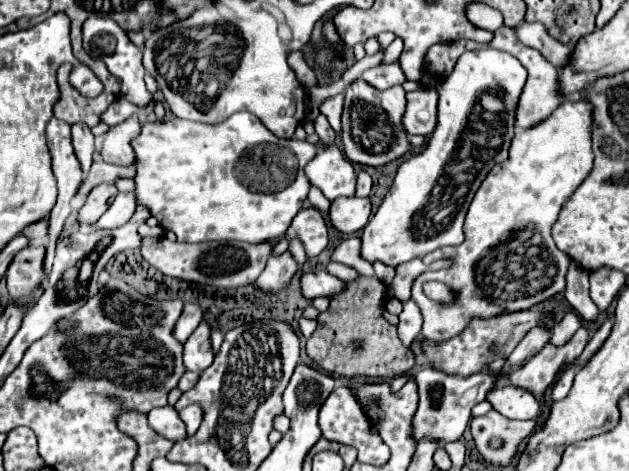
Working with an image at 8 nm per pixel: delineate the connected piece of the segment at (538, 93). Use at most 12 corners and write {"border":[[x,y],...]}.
{"border":[[502,26],[486,46],[528,70],[516,126],[530,128],[558,108],[558,68]]}

